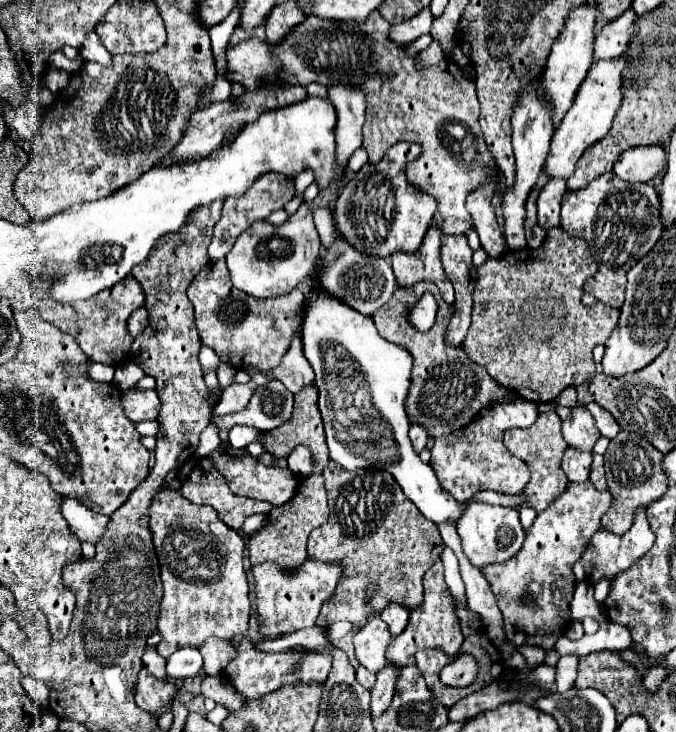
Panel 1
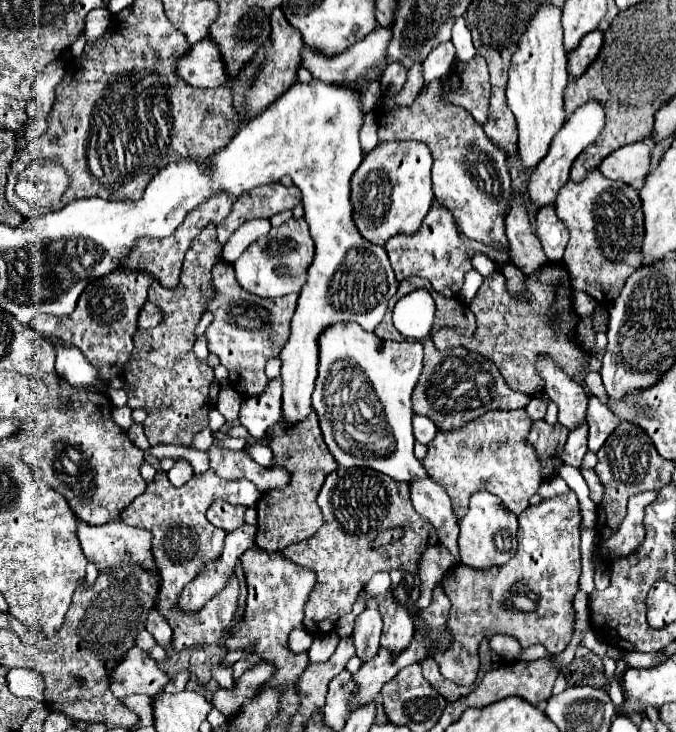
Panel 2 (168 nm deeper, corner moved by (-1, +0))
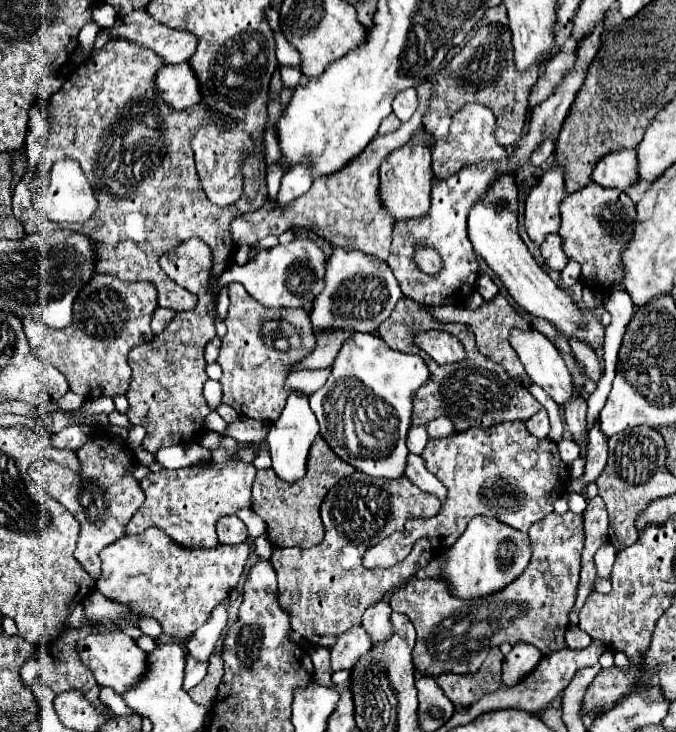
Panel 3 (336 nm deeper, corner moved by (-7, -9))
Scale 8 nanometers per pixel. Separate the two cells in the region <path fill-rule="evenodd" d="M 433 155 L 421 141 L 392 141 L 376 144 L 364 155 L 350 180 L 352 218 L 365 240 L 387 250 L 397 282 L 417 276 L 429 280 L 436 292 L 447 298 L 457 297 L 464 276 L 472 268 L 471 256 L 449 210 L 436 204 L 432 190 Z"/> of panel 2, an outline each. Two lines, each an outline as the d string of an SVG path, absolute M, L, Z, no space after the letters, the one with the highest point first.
M421 141L378 143L364 155L350 180L350 201L353 222L365 240L384 247L397 234L412 236L418 232L435 202L433 163L429 146Z
M434 202L417 233L412 236L397 234L384 245L397 282L417 276L429 280L439 294L447 298L457 297L465 273L472 268L471 256L461 238L451 212Z

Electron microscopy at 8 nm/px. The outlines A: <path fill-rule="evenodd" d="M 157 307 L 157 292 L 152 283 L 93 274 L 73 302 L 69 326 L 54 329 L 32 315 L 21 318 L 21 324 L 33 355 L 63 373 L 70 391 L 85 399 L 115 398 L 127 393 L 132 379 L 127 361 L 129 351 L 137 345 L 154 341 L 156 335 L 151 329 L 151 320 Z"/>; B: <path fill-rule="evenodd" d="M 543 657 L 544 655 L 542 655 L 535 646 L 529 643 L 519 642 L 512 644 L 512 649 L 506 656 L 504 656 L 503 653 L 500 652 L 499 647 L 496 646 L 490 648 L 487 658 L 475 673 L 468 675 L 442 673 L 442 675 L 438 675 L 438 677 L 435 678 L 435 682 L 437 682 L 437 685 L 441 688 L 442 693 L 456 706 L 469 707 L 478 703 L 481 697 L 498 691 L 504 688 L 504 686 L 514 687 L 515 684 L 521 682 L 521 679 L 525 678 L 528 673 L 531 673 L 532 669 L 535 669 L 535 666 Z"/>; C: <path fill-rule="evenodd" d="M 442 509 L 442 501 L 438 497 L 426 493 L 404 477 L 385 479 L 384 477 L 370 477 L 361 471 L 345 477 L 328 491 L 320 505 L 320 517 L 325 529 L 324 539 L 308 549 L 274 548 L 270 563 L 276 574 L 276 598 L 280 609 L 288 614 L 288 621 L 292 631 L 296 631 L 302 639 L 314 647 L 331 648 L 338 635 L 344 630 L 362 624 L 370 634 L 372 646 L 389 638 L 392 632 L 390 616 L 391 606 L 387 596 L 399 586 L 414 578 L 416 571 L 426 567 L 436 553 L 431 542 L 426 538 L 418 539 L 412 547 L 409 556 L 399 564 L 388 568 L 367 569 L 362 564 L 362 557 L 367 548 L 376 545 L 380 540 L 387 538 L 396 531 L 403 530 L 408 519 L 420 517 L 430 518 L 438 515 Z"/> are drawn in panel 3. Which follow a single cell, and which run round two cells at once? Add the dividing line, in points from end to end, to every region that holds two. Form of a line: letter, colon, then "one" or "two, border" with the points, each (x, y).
A: one
B: two, border (504, 656), (501, 664), (501, 681), (504, 685)
C: two, border (386, 599), (384, 598), (371, 604), (362, 613), (362, 623)

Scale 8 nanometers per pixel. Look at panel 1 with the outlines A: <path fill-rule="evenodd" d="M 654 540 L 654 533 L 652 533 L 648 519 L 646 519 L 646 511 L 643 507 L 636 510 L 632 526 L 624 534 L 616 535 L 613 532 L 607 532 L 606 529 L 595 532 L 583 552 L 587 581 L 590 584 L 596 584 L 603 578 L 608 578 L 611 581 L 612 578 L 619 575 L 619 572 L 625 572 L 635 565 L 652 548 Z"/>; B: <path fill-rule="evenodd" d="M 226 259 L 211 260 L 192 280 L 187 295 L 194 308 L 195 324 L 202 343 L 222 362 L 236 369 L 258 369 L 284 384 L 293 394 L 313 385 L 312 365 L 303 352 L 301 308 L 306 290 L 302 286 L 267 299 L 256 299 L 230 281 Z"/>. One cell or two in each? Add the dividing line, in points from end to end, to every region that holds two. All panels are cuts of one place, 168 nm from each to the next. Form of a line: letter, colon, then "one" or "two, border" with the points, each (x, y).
A: one
B: two, border (301, 323), (294, 331), (279, 363), (266, 372)

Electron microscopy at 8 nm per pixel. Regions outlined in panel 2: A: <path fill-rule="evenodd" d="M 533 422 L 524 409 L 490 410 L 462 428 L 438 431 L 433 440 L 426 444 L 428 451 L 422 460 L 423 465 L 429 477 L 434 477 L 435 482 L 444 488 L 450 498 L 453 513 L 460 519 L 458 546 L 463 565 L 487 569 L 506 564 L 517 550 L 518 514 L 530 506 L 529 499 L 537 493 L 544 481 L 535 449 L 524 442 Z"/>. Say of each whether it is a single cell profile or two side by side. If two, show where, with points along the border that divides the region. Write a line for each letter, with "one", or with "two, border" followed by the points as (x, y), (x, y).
A: two, border (517, 515), (496, 495), (480, 490), (469, 497), (466, 512), (461, 519)

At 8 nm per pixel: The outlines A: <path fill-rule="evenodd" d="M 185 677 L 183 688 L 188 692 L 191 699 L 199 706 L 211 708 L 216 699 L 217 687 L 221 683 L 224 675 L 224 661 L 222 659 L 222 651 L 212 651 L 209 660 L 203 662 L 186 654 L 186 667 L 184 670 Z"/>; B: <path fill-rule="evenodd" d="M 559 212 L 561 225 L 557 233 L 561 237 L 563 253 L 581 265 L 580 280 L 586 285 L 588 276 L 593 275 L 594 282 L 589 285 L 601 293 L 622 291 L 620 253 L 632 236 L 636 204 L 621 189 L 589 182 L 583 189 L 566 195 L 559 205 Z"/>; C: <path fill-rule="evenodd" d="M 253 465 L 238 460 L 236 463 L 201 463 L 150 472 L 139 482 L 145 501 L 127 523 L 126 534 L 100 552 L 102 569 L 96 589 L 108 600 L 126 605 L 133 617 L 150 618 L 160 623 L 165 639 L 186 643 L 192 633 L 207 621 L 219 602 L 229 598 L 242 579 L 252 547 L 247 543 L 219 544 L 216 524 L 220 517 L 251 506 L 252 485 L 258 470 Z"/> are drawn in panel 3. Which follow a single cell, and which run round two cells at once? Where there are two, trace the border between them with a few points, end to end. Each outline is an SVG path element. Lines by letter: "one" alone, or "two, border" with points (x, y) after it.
A: two, border (207, 662), (207, 670), (203, 678), (188, 692)
B: one
C: two, border (126, 534), (134, 534), (149, 526), (158, 526), (182, 546), (212, 548), (219, 544)

